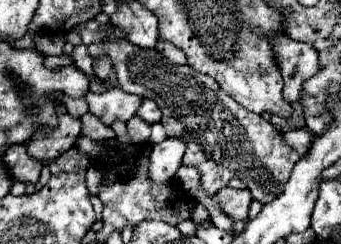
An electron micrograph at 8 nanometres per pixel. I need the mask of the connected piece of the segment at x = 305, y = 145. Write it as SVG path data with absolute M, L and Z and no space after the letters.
M296 128L296 130L290 130L290 132L284 132L284 142L294 150L298 152L300 156L306 156L310 146L312 146L312 140L314 140L314 134L308 130L308 128Z

